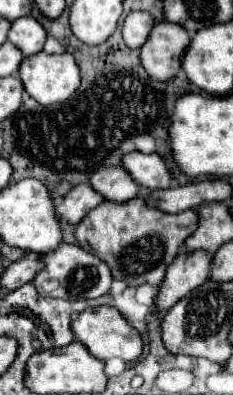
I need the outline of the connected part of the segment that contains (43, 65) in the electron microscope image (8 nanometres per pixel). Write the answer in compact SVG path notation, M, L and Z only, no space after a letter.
M39 52L35 56L23 58L19 66L19 78L25 86L25 92L37 100L41 106L51 106L65 102L79 86L79 68L75 68L75 60L71 54L45 54Z

